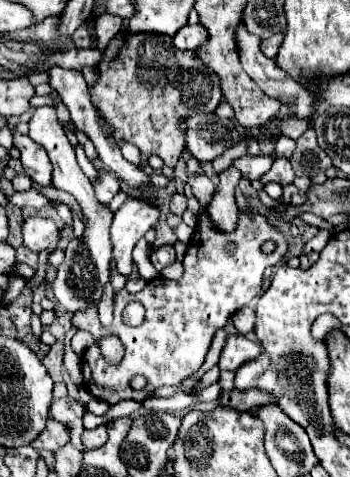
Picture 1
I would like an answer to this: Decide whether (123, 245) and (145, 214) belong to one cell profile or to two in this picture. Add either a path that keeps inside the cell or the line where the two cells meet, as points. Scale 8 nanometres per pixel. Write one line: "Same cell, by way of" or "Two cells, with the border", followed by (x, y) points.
Same cell, by way of (132, 228)

